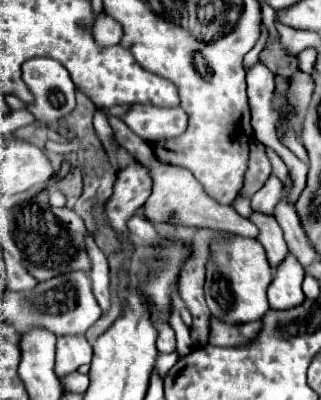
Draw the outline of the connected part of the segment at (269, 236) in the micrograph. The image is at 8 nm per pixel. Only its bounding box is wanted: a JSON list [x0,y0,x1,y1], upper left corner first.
[249,211,289,269]

